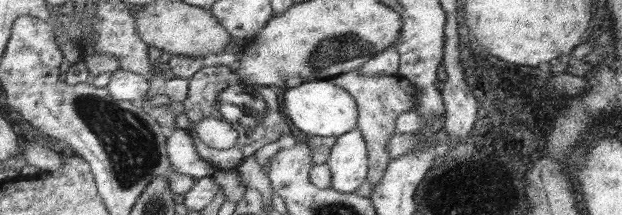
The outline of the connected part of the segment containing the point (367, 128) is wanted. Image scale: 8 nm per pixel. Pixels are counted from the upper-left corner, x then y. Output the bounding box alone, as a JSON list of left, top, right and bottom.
[330,68,418,190]

